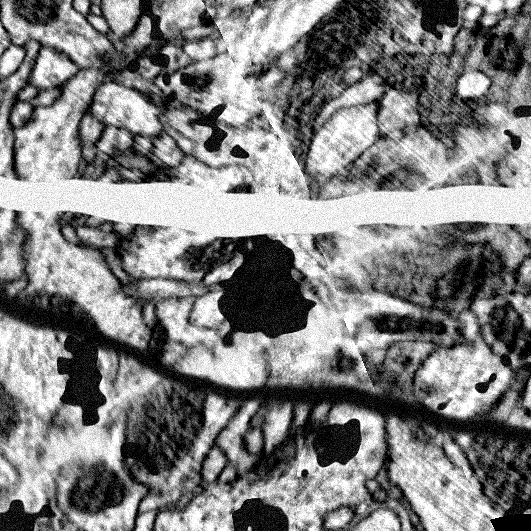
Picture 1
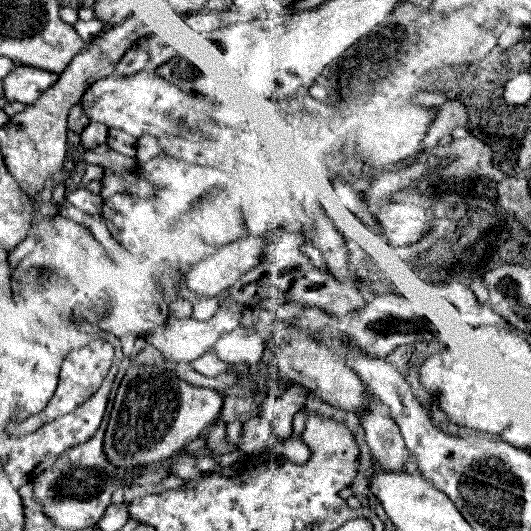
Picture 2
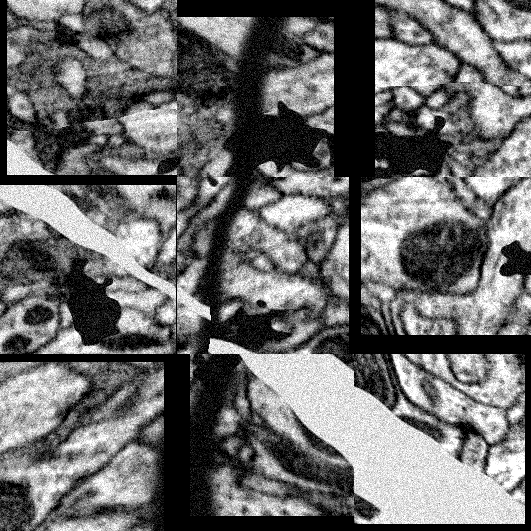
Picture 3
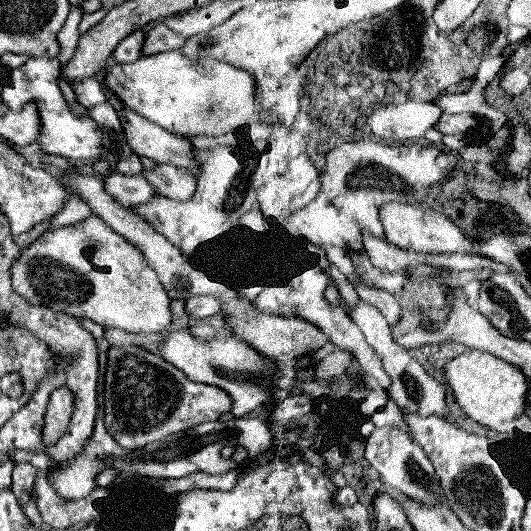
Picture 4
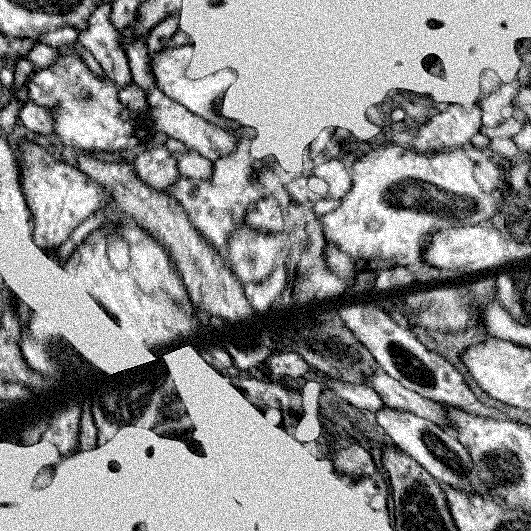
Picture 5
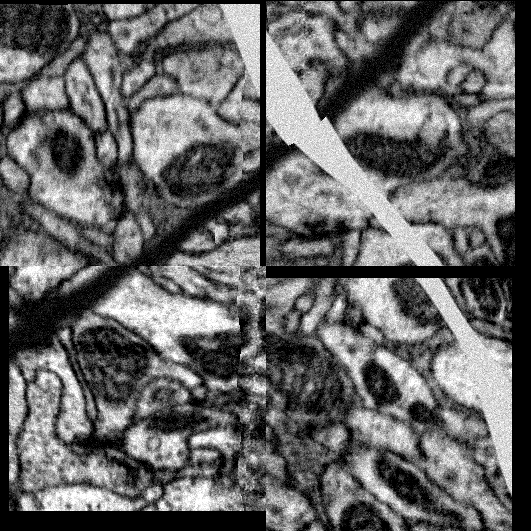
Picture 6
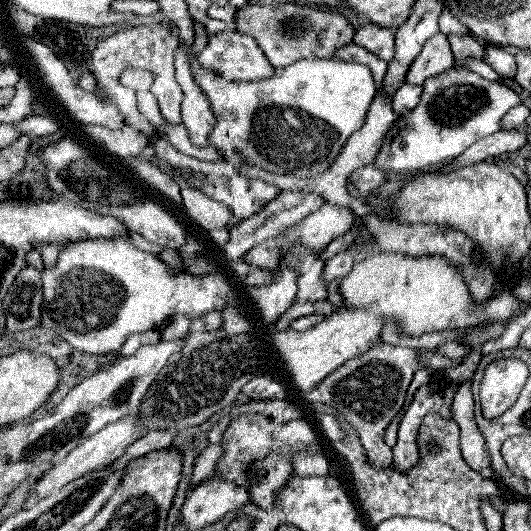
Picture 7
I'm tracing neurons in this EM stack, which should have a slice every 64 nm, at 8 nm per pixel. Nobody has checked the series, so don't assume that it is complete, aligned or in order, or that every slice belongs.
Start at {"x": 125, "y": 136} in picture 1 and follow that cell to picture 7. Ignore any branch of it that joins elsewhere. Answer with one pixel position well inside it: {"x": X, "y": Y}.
{"x": 406, "y": 98}

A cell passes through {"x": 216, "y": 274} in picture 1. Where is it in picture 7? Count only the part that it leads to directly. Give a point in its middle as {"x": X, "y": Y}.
{"x": 264, "y": 256}

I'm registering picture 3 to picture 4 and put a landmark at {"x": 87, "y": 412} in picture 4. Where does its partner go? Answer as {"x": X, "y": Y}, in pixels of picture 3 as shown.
{"x": 403, "y": 385}

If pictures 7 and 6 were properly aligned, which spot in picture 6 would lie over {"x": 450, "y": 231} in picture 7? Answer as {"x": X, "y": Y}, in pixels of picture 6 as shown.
{"x": 85, "y": 273}

